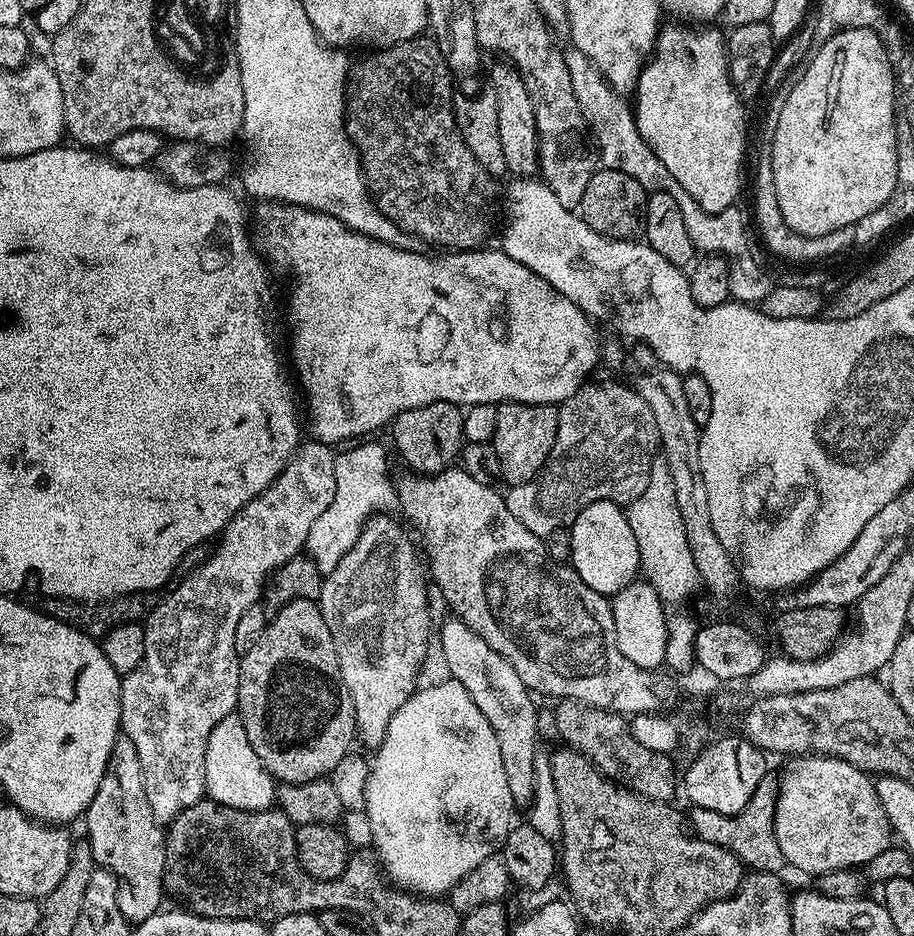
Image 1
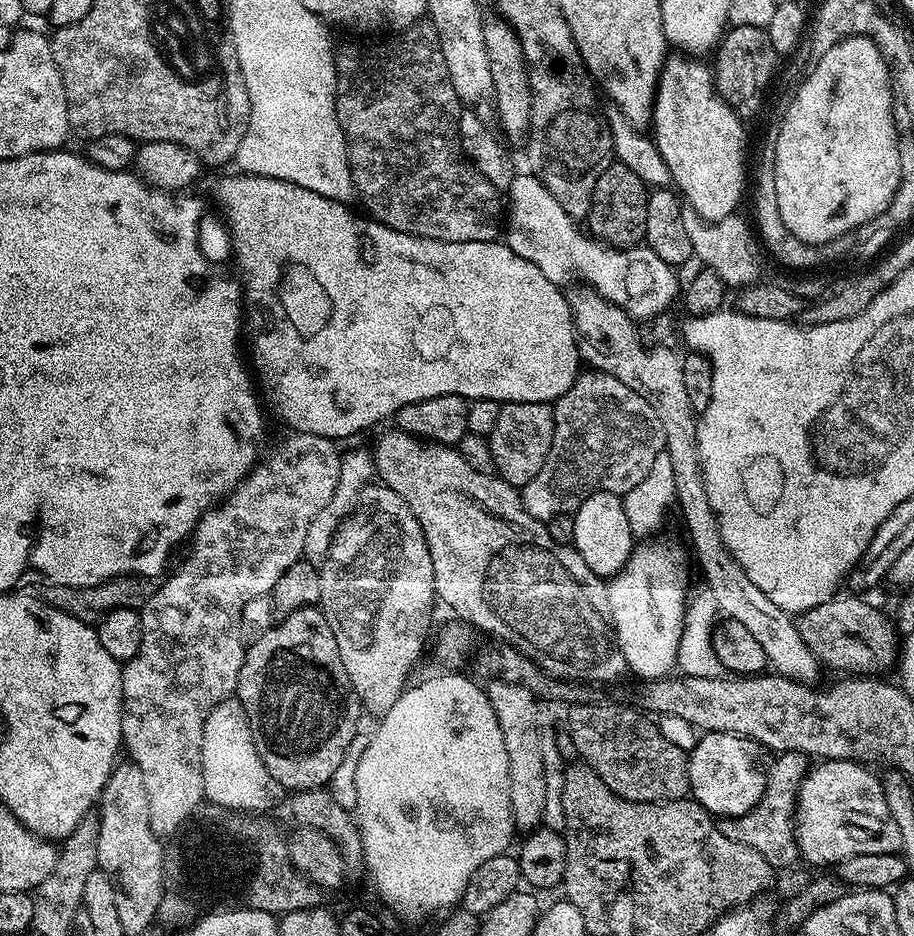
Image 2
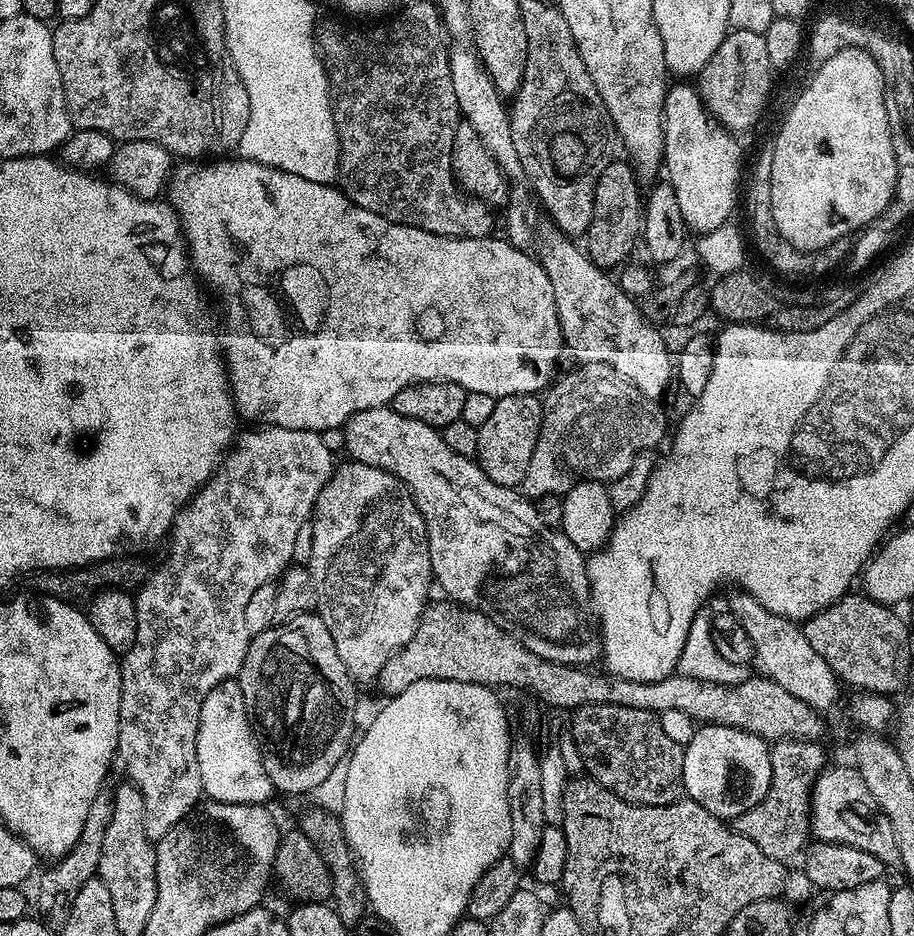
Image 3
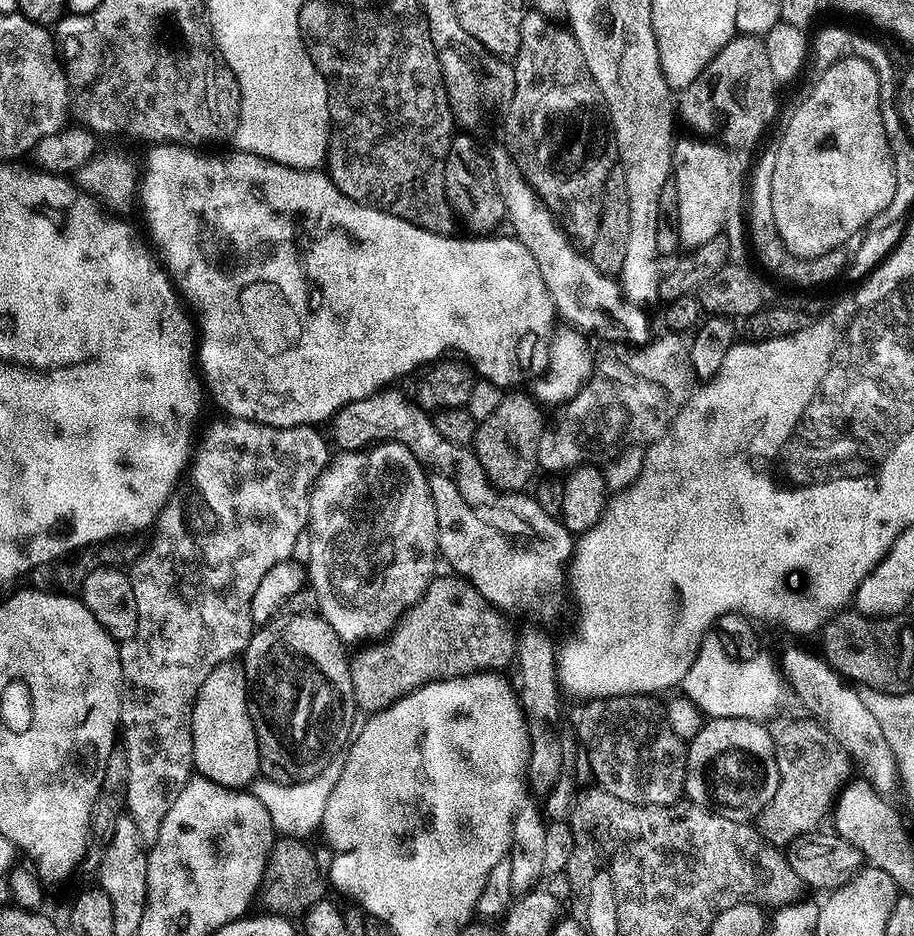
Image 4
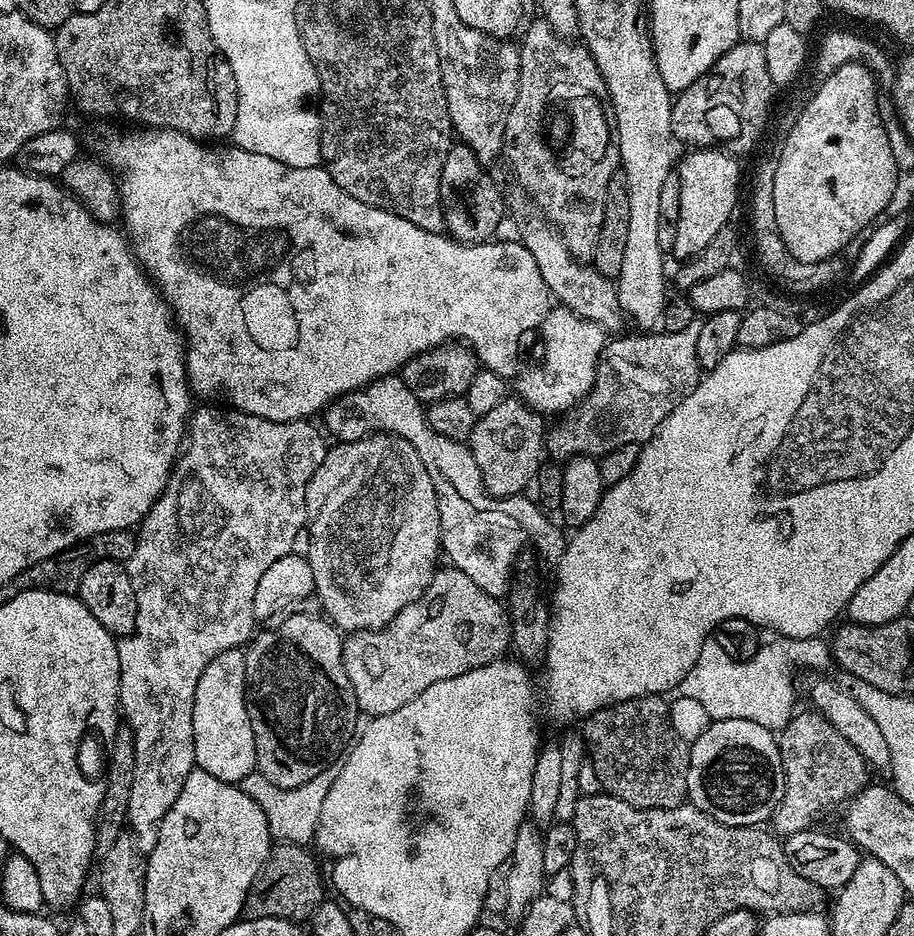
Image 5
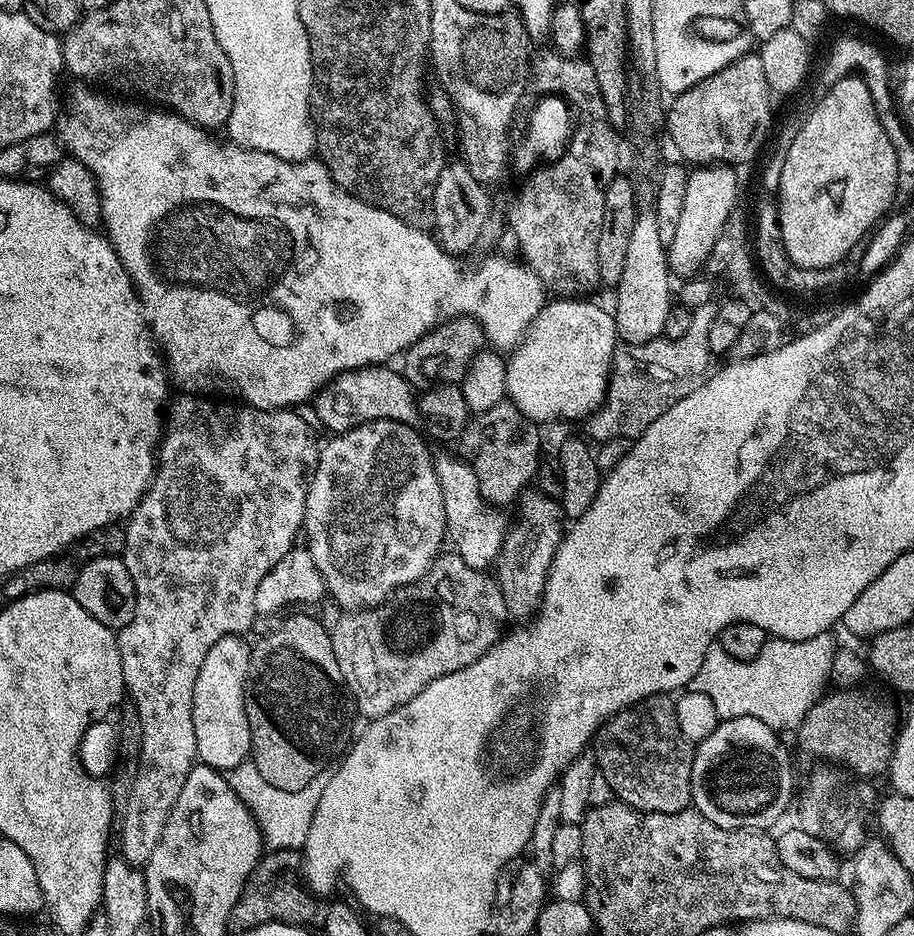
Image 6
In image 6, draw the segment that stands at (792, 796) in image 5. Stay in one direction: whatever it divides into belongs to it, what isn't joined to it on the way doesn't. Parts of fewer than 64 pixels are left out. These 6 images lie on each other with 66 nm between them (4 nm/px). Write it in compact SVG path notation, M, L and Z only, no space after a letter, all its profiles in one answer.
M836 690L833 696L830 694L821 698L812 709L806 713L805 718L794 732L796 744L804 756L817 756L820 762L837 760L849 768L849 773L860 778L873 778L880 771L889 767L892 758L892 745L898 731L897 725L892 724L892 716L880 704L875 704L868 696L863 696L857 690Z

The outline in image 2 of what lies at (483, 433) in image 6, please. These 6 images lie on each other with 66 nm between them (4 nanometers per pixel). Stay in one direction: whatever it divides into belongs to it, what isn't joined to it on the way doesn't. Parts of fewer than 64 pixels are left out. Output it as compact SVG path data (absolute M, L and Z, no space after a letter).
M518 402L517 404L505 403L498 414L498 422L494 422L492 435L487 437L489 448L493 454L493 466L500 479L513 486L528 484L542 470L544 459L554 447L556 434L556 417L552 404L539 404L538 402Z

